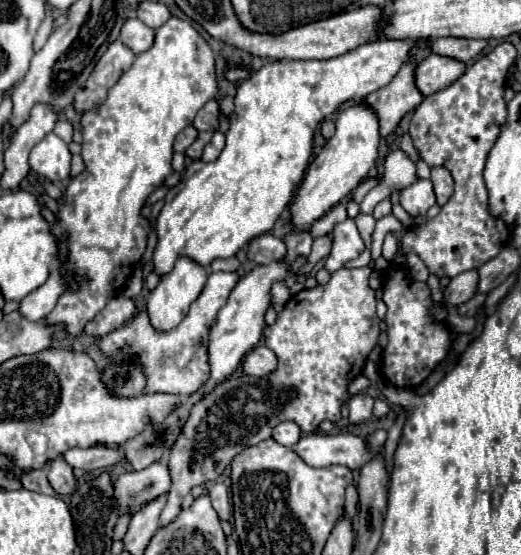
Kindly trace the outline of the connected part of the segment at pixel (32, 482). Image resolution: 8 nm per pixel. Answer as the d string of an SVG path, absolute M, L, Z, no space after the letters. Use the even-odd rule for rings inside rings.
M33 470L29 474L23 474L21 476L21 484L27 488L27 490L33 490L33 492L41 492L41 494L55 494L55 490L51 488L49 480L47 480L47 472L45 470Z

